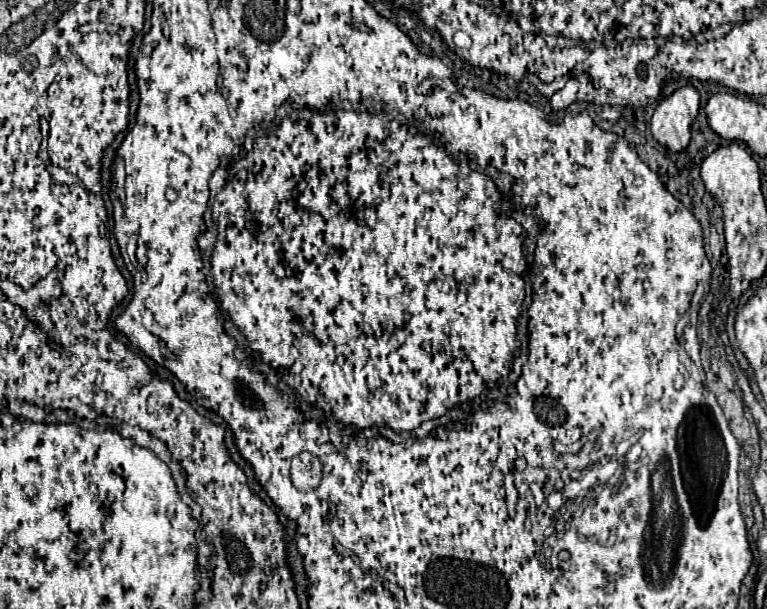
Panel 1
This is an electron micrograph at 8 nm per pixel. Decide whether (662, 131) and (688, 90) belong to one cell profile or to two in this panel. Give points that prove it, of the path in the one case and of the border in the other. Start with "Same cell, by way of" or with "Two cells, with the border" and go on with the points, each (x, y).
Same cell, by way of (679, 98)

